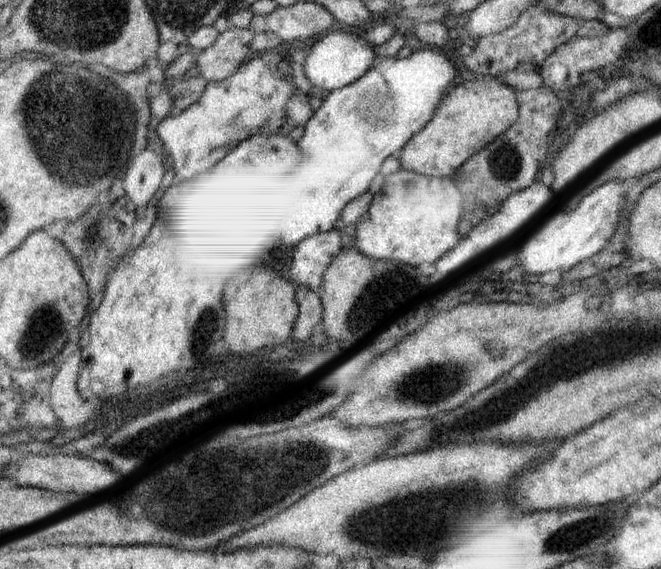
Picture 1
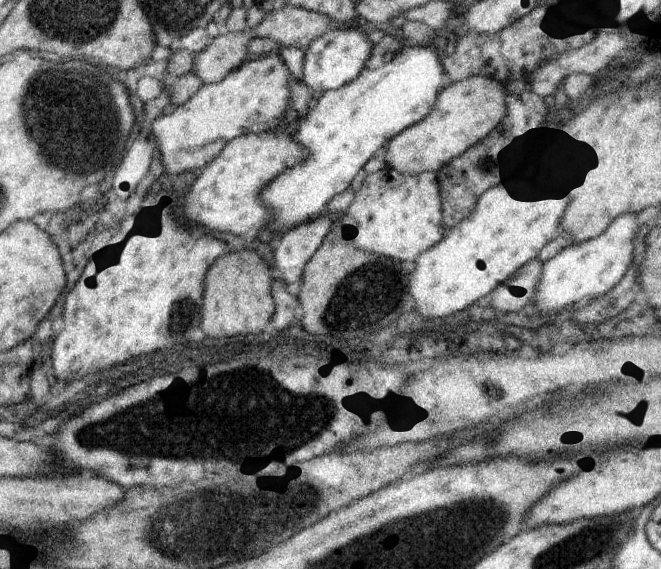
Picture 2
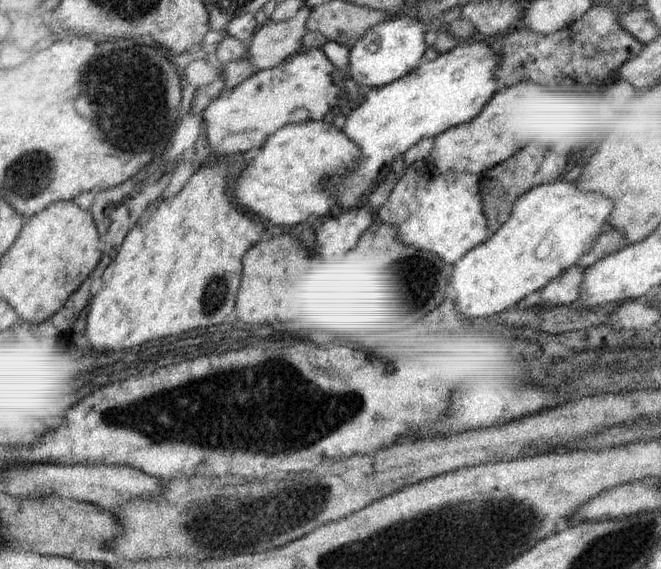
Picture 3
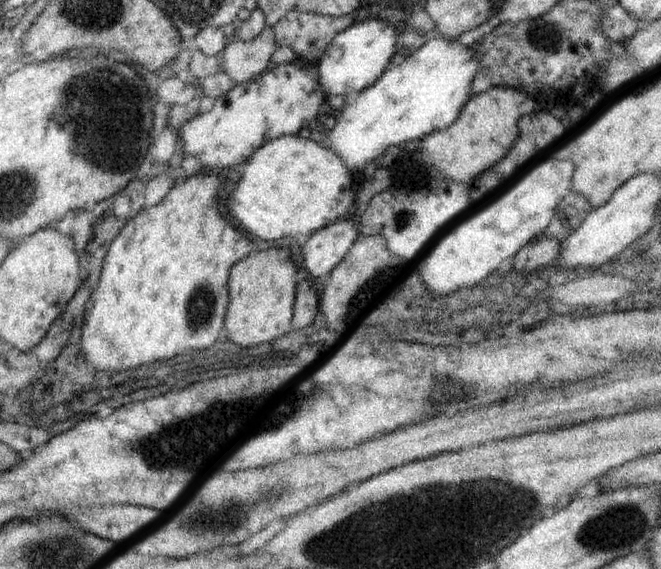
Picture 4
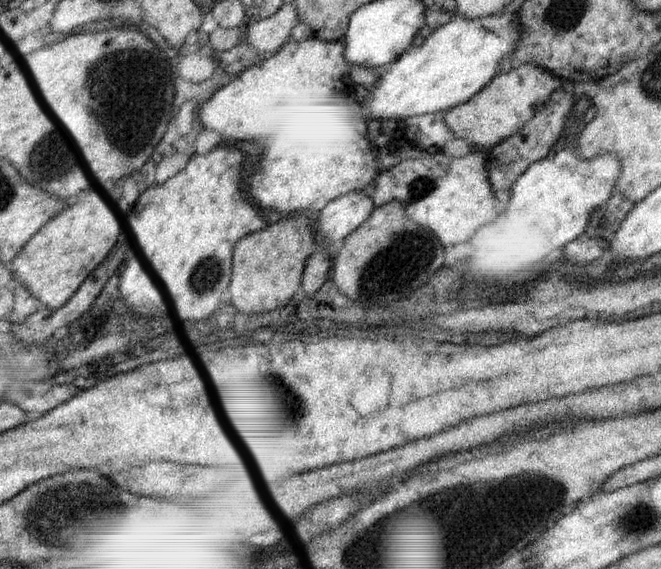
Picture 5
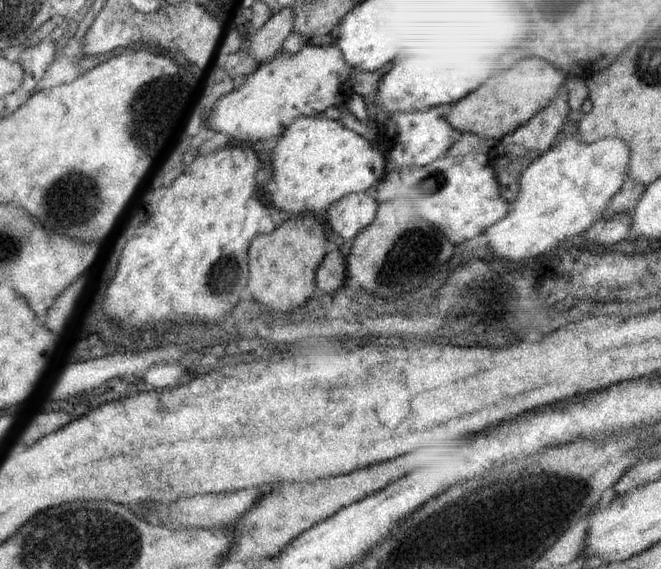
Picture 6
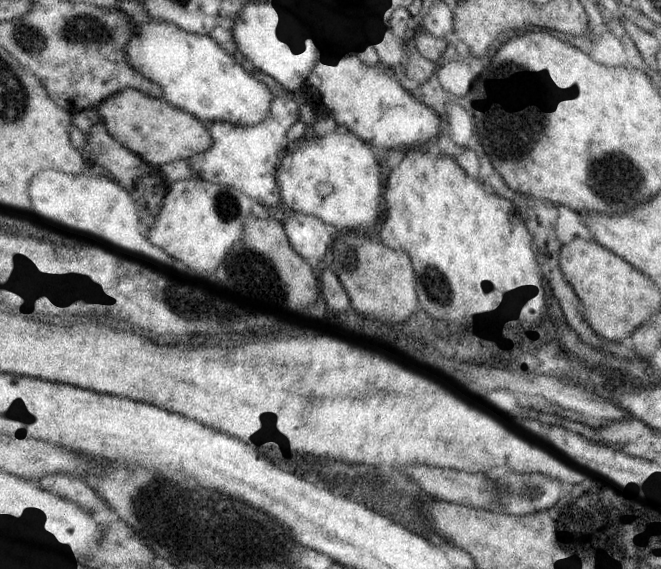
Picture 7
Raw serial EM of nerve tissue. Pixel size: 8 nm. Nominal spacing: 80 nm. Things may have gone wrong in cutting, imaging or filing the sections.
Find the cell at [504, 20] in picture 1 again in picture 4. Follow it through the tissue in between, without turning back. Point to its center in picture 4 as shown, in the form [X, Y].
[535, 3]

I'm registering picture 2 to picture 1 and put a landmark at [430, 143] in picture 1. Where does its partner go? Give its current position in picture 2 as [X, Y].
[409, 144]

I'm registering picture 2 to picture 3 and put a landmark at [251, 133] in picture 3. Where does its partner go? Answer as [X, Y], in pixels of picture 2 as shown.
[213, 143]

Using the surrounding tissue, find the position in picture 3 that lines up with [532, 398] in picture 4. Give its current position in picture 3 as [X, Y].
[562, 417]

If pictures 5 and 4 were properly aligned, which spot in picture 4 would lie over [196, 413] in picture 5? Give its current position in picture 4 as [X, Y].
[175, 460]

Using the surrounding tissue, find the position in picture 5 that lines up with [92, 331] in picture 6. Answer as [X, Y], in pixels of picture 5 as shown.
[117, 306]

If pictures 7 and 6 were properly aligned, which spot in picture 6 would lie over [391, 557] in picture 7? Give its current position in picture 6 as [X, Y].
[313, 565]

